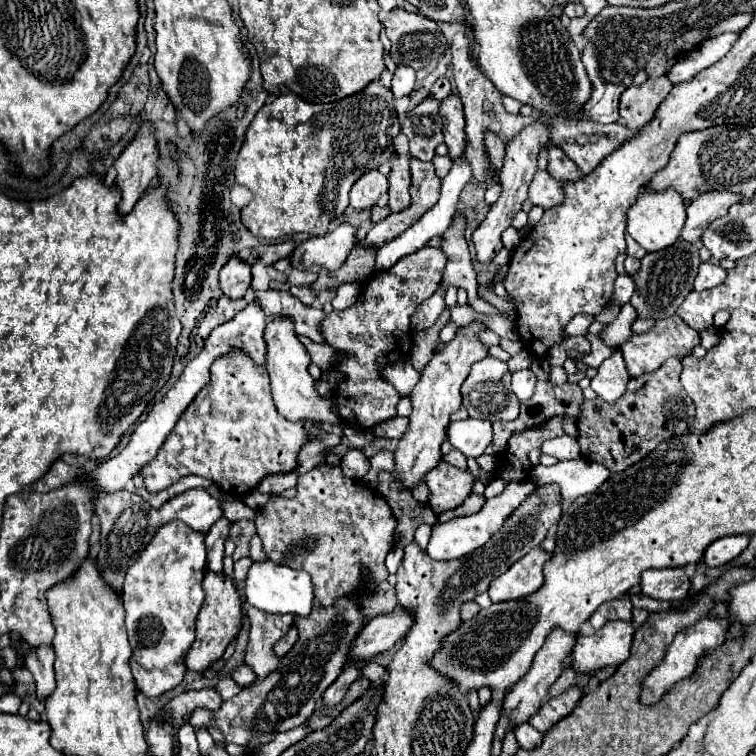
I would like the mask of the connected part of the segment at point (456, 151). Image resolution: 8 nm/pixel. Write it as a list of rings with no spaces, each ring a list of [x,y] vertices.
[[[451,94],[441,102],[441,116],[449,156],[453,162],[457,162],[465,156],[465,114],[457,94]]]

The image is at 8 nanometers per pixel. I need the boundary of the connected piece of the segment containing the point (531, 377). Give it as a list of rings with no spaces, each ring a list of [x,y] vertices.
[[[521,370],[521,372],[515,372],[513,374],[513,384],[511,384],[511,390],[513,394],[517,394],[517,400],[519,402],[525,402],[533,396],[535,392],[535,384],[537,384],[537,378],[531,370]]]

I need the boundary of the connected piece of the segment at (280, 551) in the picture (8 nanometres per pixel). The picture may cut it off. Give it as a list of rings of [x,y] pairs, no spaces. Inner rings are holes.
[[[325,464],[299,476],[295,498],[271,498],[255,516],[257,534],[263,540],[267,558],[309,572],[317,602],[323,606],[331,606],[343,594],[355,592],[361,584],[361,566],[367,566],[379,590],[361,602],[367,618],[397,608],[395,588],[387,582],[389,572],[385,568],[395,524],[395,516],[379,492],[359,480],[345,478],[339,466],[329,468]]]

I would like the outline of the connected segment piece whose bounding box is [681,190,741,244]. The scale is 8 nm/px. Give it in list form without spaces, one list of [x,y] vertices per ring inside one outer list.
[[[705,192],[701,196],[697,196],[689,206],[687,206],[687,222],[683,226],[681,232],[681,240],[685,242],[699,242],[701,232],[719,216],[723,216],[729,206],[733,206],[735,202],[741,202],[739,196],[731,194],[731,192]]]

